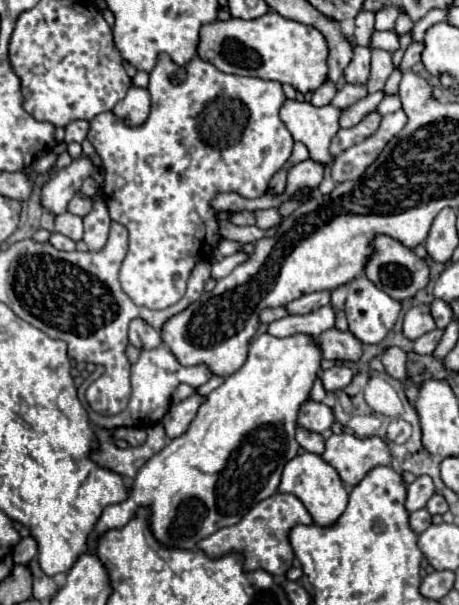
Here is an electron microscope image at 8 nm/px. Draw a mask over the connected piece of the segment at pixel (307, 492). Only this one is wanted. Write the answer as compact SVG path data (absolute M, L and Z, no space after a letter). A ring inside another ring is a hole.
M311 452L299 454L285 464L283 484L279 484L279 490L301 498L301 502L313 516L313 522L319 526L329 526L329 522L337 522L337 518L343 514L343 510L347 506L347 498L349 498L337 470L333 470L333 466L329 466L321 456L311 454Z

